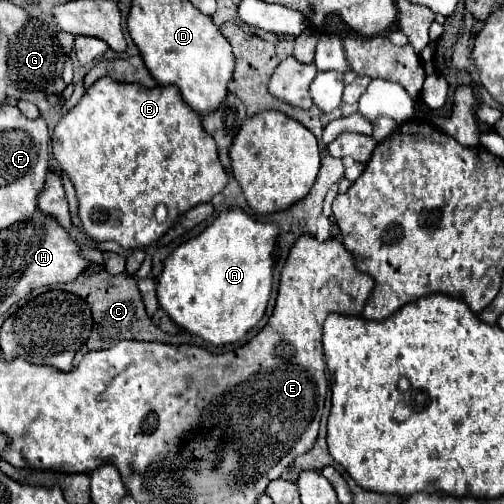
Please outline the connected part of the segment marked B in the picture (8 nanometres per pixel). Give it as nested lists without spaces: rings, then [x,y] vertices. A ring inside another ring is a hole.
[[[100,78],[88,88],[84,98],[56,124],[52,134],[52,152],[60,168],[70,176],[80,202],[80,220],[84,230],[104,242],[114,240],[122,248],[146,248],[154,244],[186,210],[210,202],[214,194],[228,184],[228,172],[218,162],[214,138],[202,130],[198,114],[184,104],[176,86],[144,88],[112,78]],[[166,204],[168,218],[156,222],[154,208]]]

